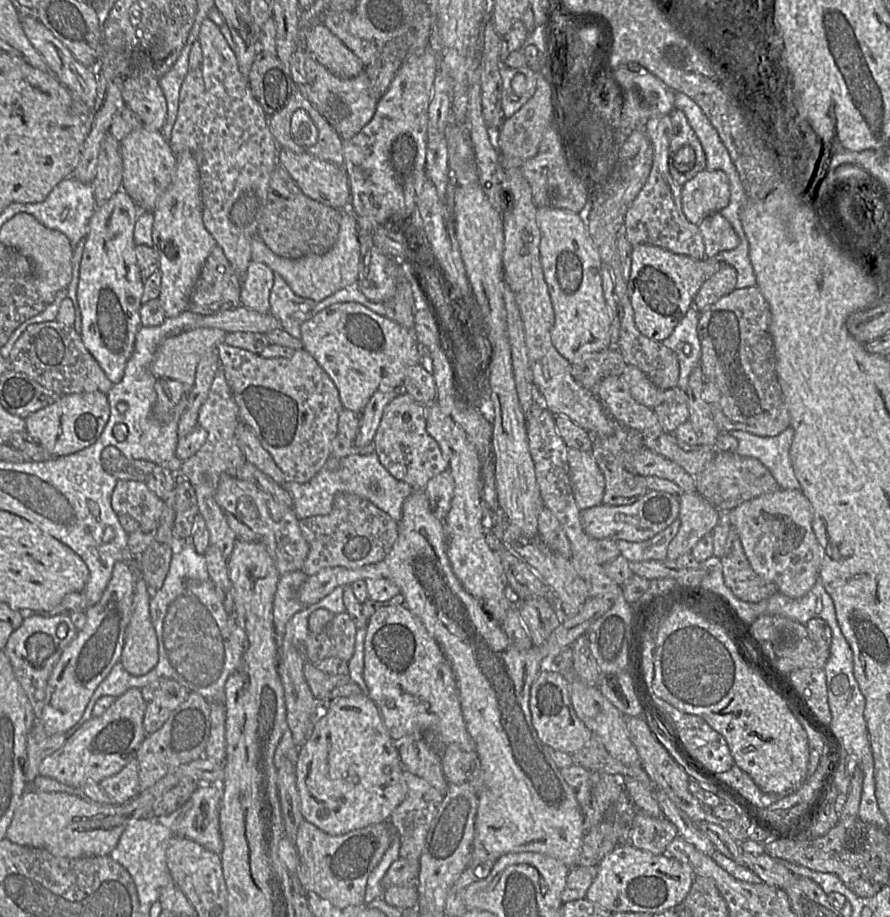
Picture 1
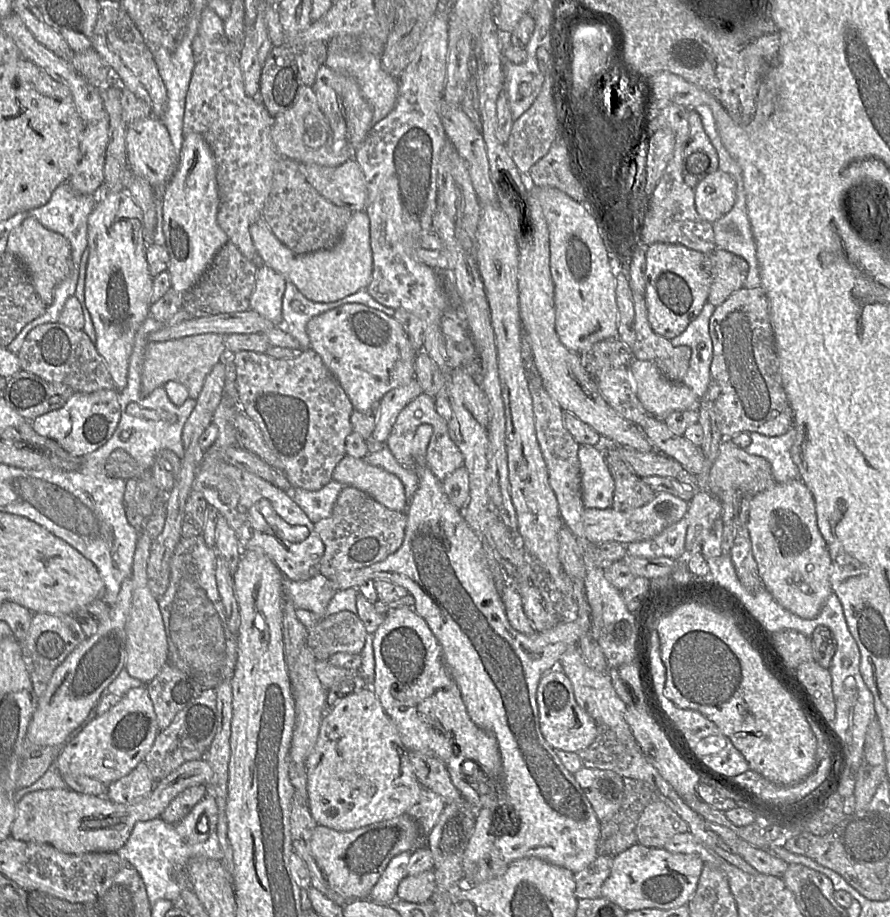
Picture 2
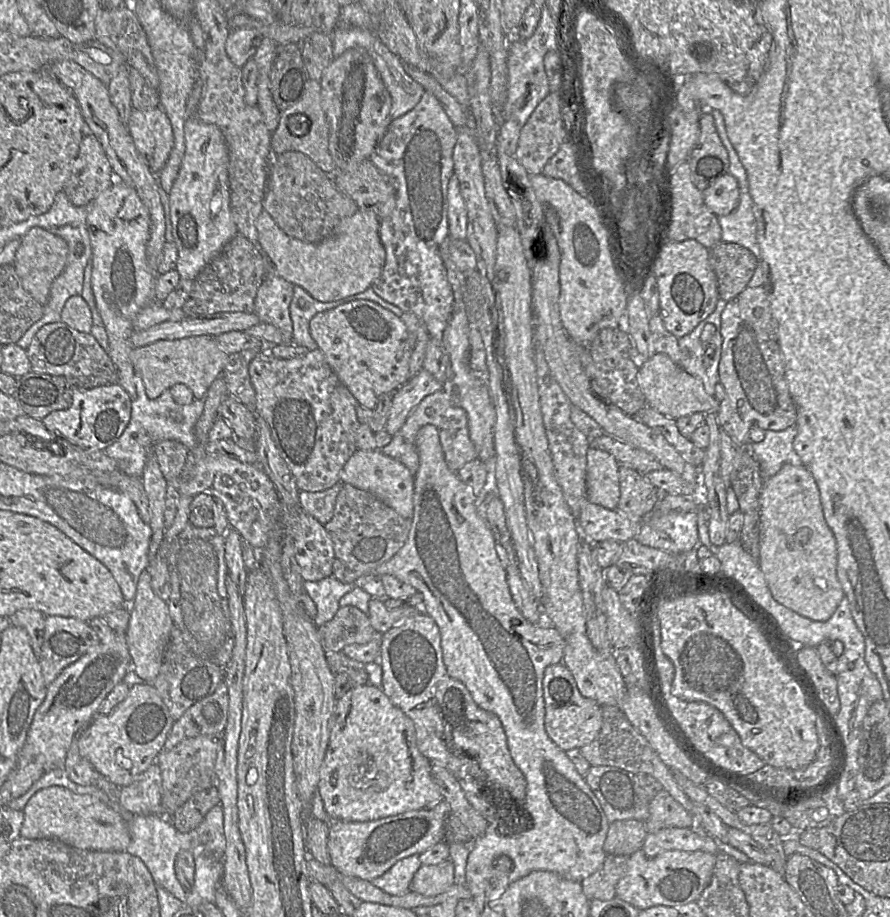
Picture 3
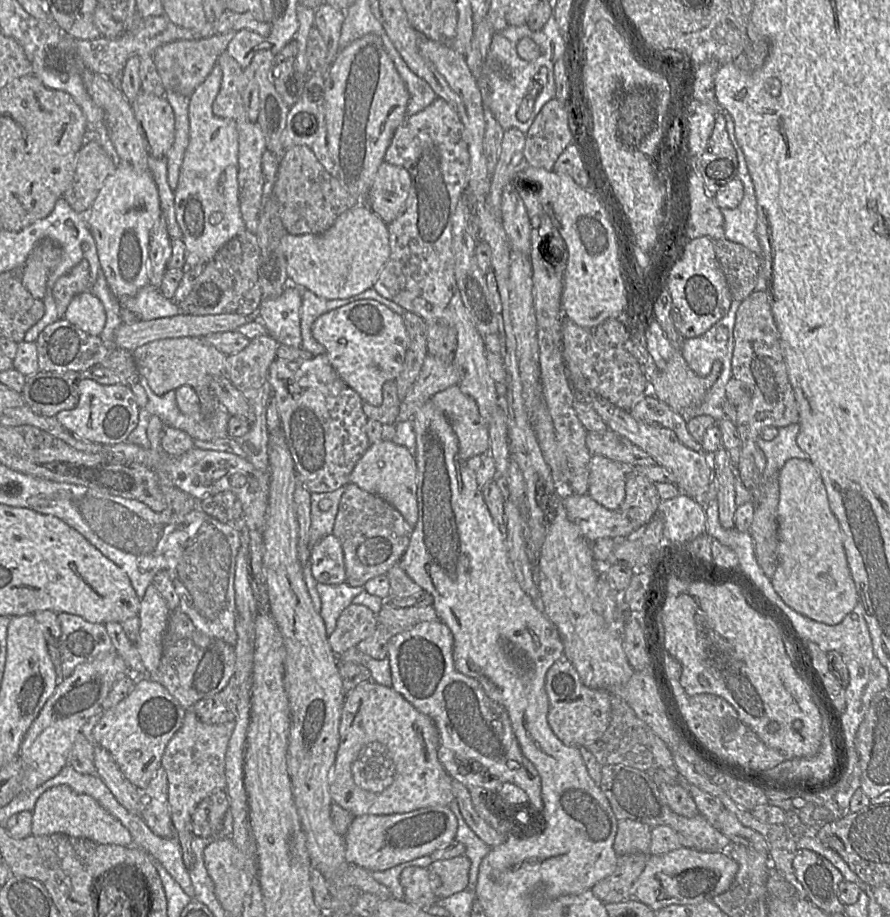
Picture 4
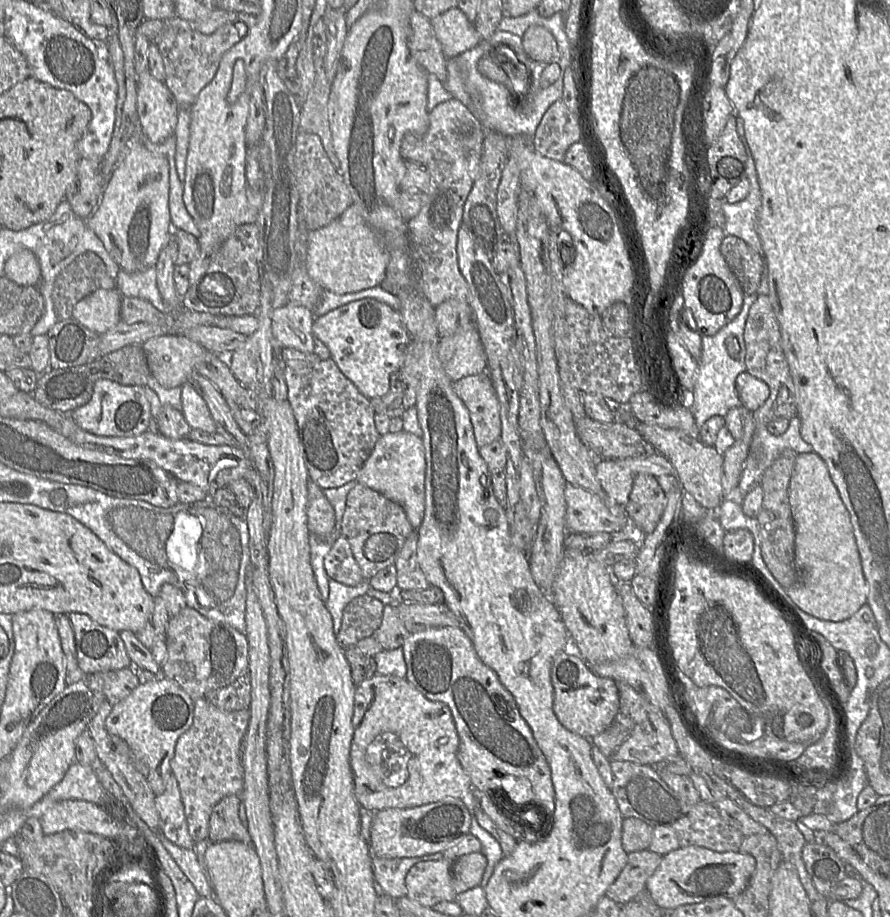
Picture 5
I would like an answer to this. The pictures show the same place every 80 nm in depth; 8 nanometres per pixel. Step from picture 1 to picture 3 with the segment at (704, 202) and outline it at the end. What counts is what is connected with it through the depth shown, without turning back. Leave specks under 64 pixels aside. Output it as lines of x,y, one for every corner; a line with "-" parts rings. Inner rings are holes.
731,174
717,178
702,191
706,206
716,215
731,213
739,203
739,186

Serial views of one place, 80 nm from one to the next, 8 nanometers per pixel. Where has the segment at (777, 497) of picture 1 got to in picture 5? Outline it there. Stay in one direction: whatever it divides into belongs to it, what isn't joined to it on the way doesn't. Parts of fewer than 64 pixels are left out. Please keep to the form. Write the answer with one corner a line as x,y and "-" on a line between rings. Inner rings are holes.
814,451
796,456
788,488
788,499
795,525
795,567
798,581
784,589
788,599
815,618
841,622
867,603
868,584
864,577
849,513
834,485
827,465

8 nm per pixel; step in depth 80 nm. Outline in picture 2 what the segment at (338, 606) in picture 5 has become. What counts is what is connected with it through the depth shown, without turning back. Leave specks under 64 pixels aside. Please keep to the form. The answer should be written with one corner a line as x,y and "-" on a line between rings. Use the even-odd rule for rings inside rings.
317,575
306,581
287,579
284,584
284,598
296,610
309,610
317,617
317,623
326,615
330,600
337,593
335,584
329,578

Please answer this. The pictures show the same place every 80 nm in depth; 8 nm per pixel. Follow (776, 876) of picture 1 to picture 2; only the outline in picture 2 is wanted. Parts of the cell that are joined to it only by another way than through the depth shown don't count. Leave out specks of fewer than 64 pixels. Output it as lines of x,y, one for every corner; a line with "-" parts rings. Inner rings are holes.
737,837
736,854
740,855
758,873
781,877
787,870
788,864
771,855
765,849
753,846

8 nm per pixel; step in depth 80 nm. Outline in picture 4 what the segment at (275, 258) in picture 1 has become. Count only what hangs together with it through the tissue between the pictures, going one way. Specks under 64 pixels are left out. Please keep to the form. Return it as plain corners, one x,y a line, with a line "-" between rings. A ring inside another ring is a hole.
357,205
342,213
324,233
286,233
281,245
290,283
331,300
350,298
373,288
390,256
388,223
367,205

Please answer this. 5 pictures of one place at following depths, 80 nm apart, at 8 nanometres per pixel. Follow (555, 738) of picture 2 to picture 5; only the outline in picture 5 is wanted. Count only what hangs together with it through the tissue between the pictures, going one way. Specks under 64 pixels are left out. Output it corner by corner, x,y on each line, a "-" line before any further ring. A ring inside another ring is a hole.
560,651
553,659
551,682
554,689
553,711
569,731
591,739
607,729
619,710
619,689
614,680
595,674
581,657

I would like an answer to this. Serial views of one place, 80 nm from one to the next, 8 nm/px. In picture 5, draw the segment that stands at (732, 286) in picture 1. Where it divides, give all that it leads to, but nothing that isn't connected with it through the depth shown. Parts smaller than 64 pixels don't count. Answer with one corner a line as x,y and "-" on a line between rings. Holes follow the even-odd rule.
726,235
720,252
736,277
744,296
756,293
764,268
764,258
742,239

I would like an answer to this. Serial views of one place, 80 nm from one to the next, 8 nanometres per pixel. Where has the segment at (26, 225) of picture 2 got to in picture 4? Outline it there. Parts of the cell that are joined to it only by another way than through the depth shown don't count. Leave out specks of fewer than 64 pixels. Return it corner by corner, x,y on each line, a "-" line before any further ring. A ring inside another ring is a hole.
44,238
27,257
20,270
20,280
34,298
43,299
48,275
60,262
61,254
62,250
58,243

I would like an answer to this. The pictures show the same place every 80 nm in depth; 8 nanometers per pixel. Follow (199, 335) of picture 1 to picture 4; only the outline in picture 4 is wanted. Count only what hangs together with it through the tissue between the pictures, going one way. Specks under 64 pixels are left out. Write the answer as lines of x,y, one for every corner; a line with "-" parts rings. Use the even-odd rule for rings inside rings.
203,337
164,338
146,343
132,351
139,375
150,389
157,395
163,395
170,390
176,390
182,385
191,386
200,396
210,391
211,381
225,373
227,356
204,340

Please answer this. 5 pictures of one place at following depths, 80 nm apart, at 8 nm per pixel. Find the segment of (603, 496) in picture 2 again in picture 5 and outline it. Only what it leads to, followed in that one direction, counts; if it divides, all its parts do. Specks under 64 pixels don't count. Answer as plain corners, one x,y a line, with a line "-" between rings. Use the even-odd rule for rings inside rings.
598,459
596,478
604,494
617,504
625,506
632,490
635,474
620,466
616,460

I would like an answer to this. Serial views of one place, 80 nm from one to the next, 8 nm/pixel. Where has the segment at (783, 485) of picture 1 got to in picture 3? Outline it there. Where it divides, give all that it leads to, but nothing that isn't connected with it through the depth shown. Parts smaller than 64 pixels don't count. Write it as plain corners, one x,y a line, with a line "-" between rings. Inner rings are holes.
796,424
781,431
767,430
762,441
750,445
764,481
776,475
786,464
802,465
801,458
793,448
797,432

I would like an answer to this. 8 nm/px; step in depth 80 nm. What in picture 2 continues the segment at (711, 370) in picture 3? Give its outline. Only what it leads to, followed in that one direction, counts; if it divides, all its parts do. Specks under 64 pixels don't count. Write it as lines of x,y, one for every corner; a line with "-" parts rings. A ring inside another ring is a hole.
706,303
700,314
689,323
687,328
678,336
670,339
675,347
691,348
691,357
682,383
700,398
705,396
712,381
710,374
712,341
709,335
709,320
714,310
714,305

